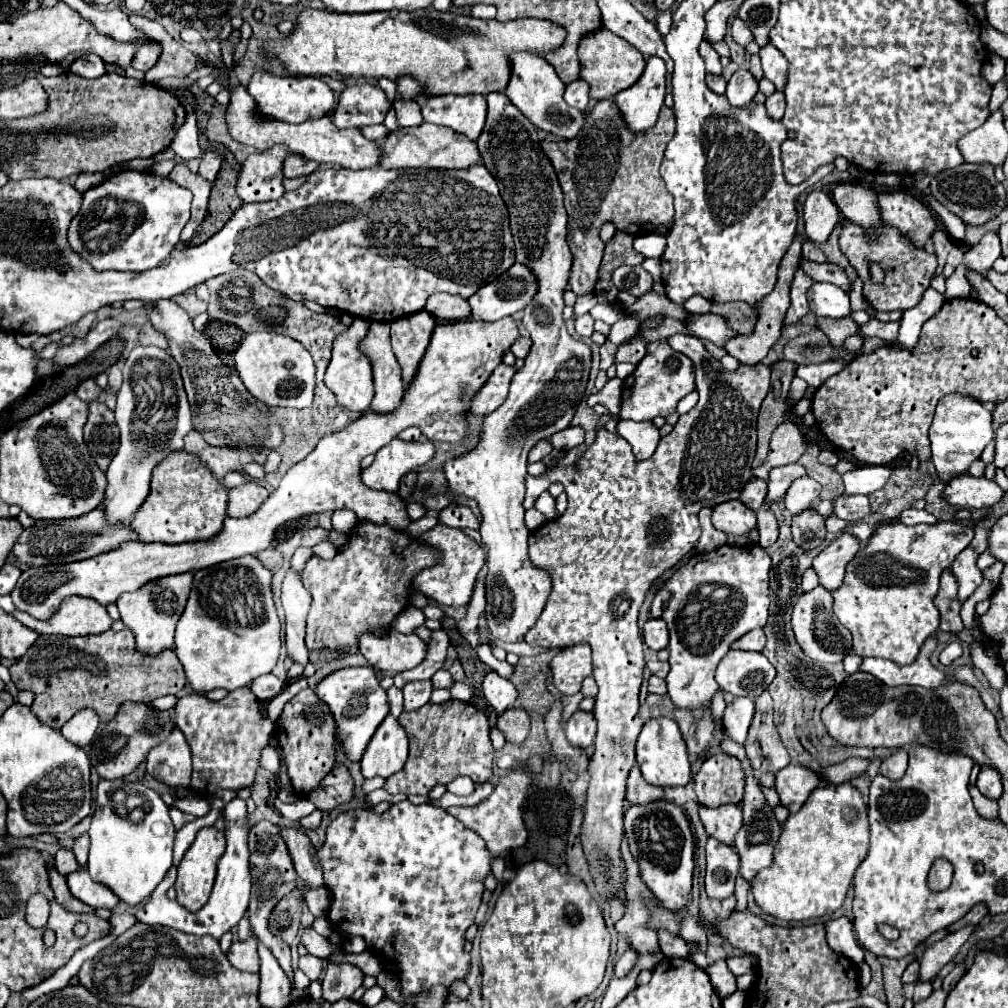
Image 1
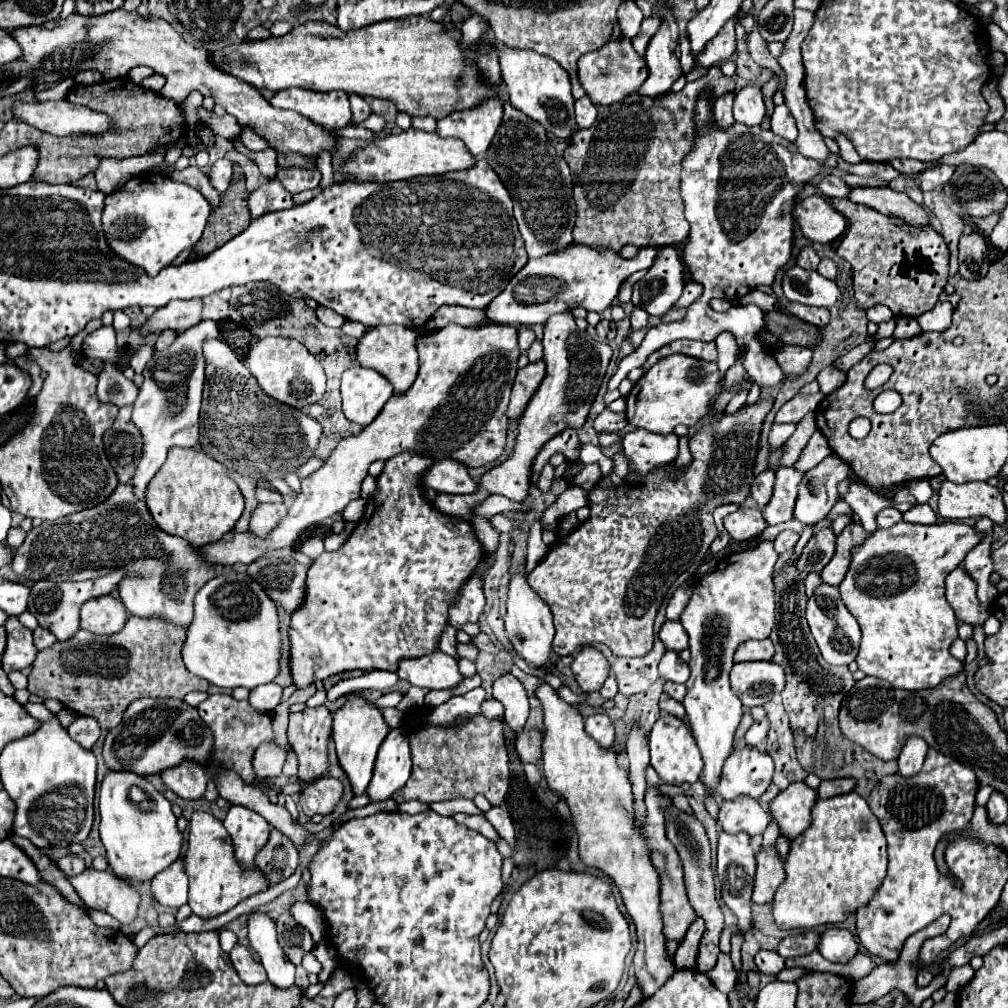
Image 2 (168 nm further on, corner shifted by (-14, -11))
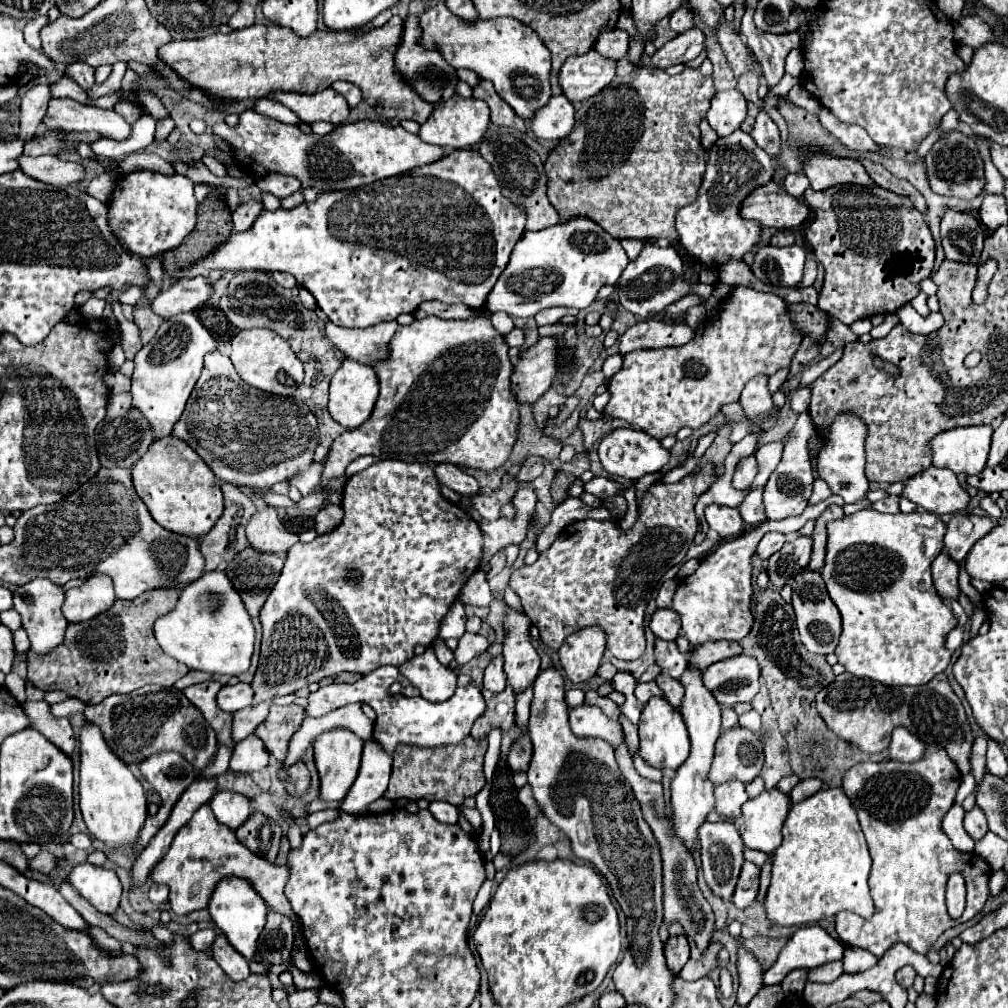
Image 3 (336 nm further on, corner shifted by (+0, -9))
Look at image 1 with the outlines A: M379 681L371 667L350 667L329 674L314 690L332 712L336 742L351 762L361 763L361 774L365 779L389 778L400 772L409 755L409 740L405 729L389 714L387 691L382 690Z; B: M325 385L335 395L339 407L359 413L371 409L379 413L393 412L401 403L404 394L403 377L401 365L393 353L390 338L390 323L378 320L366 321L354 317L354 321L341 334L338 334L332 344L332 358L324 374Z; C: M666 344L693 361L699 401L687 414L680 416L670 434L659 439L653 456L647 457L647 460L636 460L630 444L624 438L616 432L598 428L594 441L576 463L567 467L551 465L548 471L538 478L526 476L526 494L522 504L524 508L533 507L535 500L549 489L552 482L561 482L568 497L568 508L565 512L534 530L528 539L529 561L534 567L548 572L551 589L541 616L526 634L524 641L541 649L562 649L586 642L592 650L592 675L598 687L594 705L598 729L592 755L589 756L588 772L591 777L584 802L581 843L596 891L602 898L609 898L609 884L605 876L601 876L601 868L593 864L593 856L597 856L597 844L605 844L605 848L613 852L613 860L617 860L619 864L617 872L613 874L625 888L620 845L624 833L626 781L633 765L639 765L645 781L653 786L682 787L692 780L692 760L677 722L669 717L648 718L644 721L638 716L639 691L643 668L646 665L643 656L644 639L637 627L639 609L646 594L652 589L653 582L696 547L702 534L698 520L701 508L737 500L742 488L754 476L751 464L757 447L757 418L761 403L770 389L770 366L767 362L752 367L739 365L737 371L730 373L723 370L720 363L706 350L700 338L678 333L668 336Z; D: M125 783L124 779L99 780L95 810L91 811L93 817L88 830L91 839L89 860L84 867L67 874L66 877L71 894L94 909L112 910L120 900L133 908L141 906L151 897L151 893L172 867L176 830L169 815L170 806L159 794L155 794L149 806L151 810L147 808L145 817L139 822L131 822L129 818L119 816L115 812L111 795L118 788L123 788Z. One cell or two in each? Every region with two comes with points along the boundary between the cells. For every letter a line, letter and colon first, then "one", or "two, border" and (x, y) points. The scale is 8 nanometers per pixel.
A: two, border (388, 713), (376, 727), (366, 744), (360, 761)
B: two, border (370, 321), (358, 343), (358, 348), (369, 361), (372, 372), (374, 393), (370, 408)
C: two, border (644, 721), (635, 743), (636, 764)
D: two, border (85, 866), (93, 880), (106, 885), (120, 899)

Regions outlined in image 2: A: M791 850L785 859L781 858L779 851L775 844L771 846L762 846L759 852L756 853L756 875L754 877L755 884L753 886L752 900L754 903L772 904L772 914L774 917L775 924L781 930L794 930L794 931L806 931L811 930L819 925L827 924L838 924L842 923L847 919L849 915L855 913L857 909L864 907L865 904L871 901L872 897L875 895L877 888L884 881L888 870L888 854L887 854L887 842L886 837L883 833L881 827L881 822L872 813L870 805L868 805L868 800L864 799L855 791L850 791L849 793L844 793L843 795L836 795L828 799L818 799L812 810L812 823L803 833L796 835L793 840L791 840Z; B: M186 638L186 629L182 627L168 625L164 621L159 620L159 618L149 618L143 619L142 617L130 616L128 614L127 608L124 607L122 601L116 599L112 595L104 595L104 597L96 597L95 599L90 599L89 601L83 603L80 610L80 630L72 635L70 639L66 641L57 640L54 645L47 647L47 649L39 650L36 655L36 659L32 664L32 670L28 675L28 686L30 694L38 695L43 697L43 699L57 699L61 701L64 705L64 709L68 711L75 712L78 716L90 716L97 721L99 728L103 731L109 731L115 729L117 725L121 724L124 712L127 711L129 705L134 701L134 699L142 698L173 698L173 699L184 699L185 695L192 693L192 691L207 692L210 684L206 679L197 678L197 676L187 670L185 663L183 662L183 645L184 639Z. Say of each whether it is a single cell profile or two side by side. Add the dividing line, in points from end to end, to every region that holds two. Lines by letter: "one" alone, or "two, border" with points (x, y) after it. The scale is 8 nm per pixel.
A: two, border (784, 859), (785, 878), (774, 891), (771, 903)
B: two, border (130, 616), (122, 627), (113, 634), (99, 635), (82, 628), (80, 629)

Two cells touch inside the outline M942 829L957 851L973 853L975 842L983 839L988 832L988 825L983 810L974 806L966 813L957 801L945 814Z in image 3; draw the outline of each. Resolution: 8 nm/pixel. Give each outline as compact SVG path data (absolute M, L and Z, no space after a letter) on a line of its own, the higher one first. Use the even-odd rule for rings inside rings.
M959 801L951 806L942 821L942 829L949 837L953 847L963 853L973 853L975 842L964 829L964 808Z
M974 806L968 813L964 812L964 829L974 842L983 839L988 832L987 820L983 810Z

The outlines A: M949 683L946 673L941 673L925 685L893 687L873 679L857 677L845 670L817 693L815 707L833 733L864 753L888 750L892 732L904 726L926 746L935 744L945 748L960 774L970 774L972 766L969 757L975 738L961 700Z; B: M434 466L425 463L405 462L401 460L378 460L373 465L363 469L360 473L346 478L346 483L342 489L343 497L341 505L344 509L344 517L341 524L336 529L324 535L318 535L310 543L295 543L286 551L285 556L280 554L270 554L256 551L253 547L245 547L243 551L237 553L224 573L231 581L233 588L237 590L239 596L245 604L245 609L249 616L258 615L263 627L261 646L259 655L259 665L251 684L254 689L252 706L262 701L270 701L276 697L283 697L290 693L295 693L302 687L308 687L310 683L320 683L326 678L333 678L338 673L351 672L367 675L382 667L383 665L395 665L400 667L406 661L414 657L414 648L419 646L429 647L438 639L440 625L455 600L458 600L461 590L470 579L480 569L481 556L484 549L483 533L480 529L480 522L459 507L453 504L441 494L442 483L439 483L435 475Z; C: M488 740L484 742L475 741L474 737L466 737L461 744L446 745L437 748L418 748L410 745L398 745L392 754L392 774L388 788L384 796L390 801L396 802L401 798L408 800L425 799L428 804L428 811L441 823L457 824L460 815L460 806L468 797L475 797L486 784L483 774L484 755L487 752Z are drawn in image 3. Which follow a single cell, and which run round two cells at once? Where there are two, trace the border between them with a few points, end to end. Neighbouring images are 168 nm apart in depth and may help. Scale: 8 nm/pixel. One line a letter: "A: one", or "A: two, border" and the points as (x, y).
A: one
B: two, border (284, 557), (282, 568), (272, 585), (272, 589), (260, 606), (258, 614)
C: two, border (429, 803), (433, 800), (444, 800), (458, 807)

